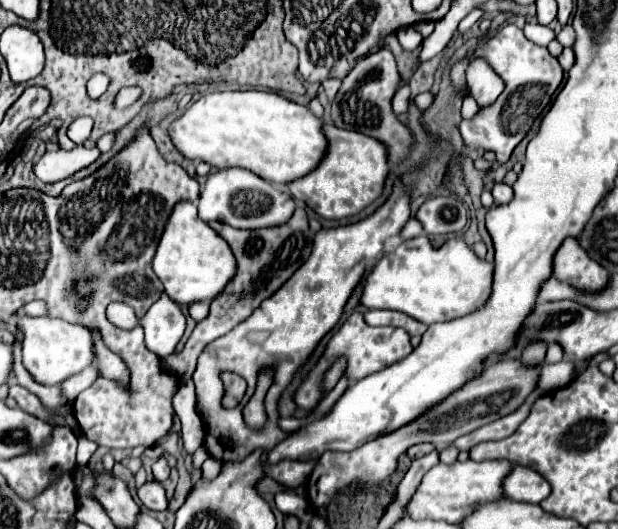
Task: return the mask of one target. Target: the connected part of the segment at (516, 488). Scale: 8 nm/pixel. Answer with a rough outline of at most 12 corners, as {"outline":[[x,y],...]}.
{"outline":[[514,466],[504,494],[540,504],[550,486],[536,470]]}

